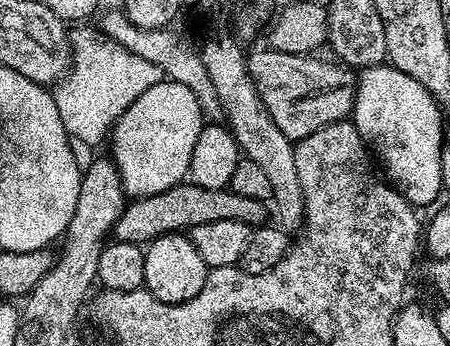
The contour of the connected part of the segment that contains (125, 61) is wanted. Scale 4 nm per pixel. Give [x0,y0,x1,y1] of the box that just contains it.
[53,24,164,146]

